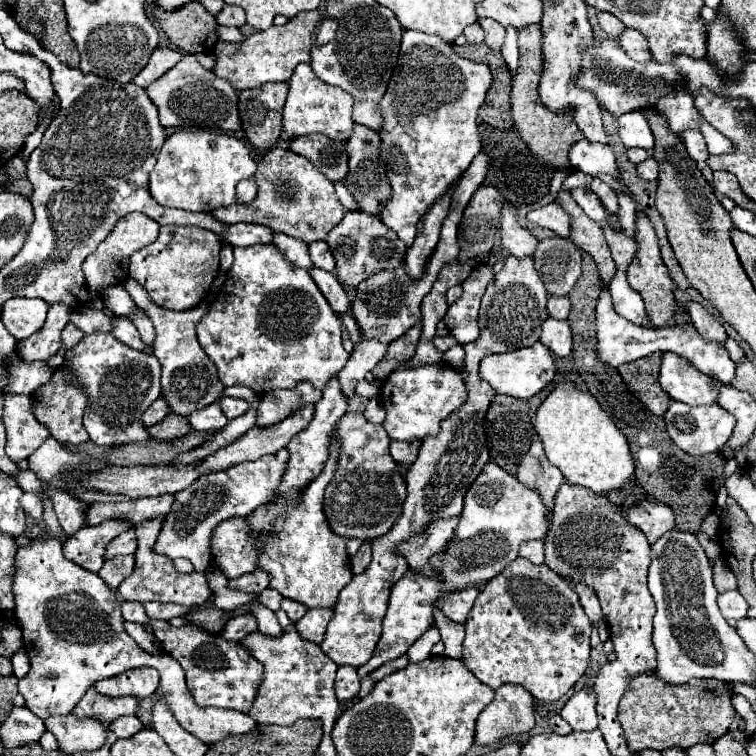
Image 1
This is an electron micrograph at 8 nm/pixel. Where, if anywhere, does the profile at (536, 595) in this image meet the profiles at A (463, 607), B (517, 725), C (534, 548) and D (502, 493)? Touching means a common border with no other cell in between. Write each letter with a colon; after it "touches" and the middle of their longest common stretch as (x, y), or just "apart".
A: touches (474, 603)
B: touches (518, 684)
C: touches (530, 560)
D: touches (501, 572)

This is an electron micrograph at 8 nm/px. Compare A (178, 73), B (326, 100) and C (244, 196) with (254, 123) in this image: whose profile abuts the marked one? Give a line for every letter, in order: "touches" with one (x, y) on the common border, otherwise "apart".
A: touches (238, 110)
B: touches (283, 106)
C: apart

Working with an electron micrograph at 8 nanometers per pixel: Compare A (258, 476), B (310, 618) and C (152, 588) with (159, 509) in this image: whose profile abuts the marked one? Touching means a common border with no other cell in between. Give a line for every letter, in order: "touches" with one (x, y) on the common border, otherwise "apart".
A: touches (171, 508)
B: apart
C: touches (147, 520)

